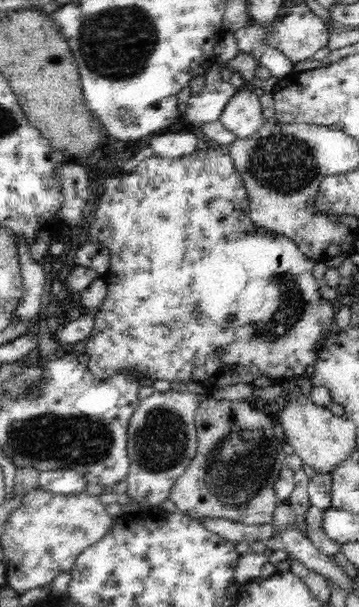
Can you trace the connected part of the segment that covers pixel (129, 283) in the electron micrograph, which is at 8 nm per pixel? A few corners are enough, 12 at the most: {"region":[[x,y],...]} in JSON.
{"region":[[225,147],[103,184],[96,379],[295,378],[337,311]]}

